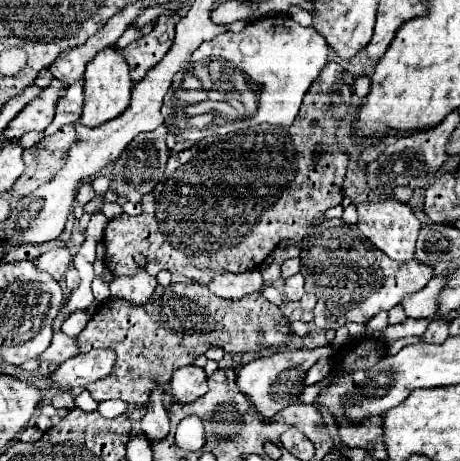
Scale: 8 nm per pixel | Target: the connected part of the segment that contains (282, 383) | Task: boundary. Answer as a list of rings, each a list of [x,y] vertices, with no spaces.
[[[326,345],[326,347],[318,347],[318,349],[292,349],[292,351],[282,349],[274,355],[256,357],[238,371],[238,387],[240,387],[240,391],[244,391],[248,395],[250,403],[256,405],[258,413],[262,417],[270,419],[270,417],[274,417],[274,413],[278,413],[298,401],[300,393],[304,391],[304,377],[308,373],[308,369],[320,357],[332,357],[332,355],[334,355],[334,347]]]

